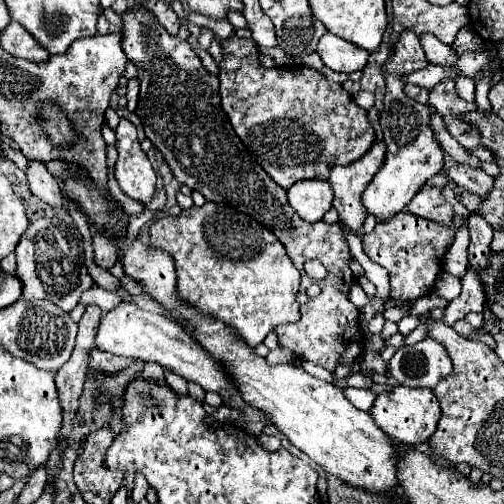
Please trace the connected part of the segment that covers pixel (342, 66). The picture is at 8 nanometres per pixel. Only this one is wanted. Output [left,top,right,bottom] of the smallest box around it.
[317,33,369,73]

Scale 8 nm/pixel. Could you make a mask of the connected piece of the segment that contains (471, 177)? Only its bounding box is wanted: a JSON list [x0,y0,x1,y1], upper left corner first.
[444,164,493,197]

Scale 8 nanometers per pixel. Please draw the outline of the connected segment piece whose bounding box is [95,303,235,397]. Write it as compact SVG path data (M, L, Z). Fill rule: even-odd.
M121 303L117 309L109 311L103 315L97 337L95 337L95 347L113 355L123 355L123 357L133 357L133 359L143 359L143 361L157 361L163 367L173 369L187 381L199 383L205 391L219 391L223 389L221 397L235 397L235 389L223 381L223 373L207 361L207 353L191 341L189 335L181 331L181 327L175 321L169 321L163 315L147 313L141 311L135 303Z

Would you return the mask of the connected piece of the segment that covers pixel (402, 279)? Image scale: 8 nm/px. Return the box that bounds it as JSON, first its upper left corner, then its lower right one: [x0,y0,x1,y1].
[363,211,467,301]

